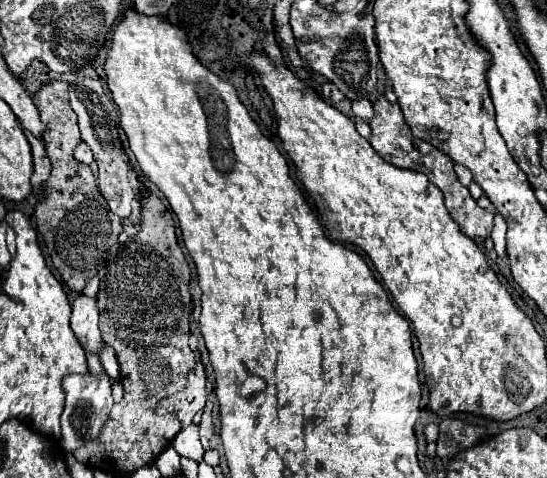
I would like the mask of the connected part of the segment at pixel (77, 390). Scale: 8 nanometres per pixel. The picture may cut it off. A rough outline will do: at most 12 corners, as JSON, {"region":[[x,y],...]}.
{"region":[[107,373],[63,377],[61,447],[95,439],[113,407]]}

